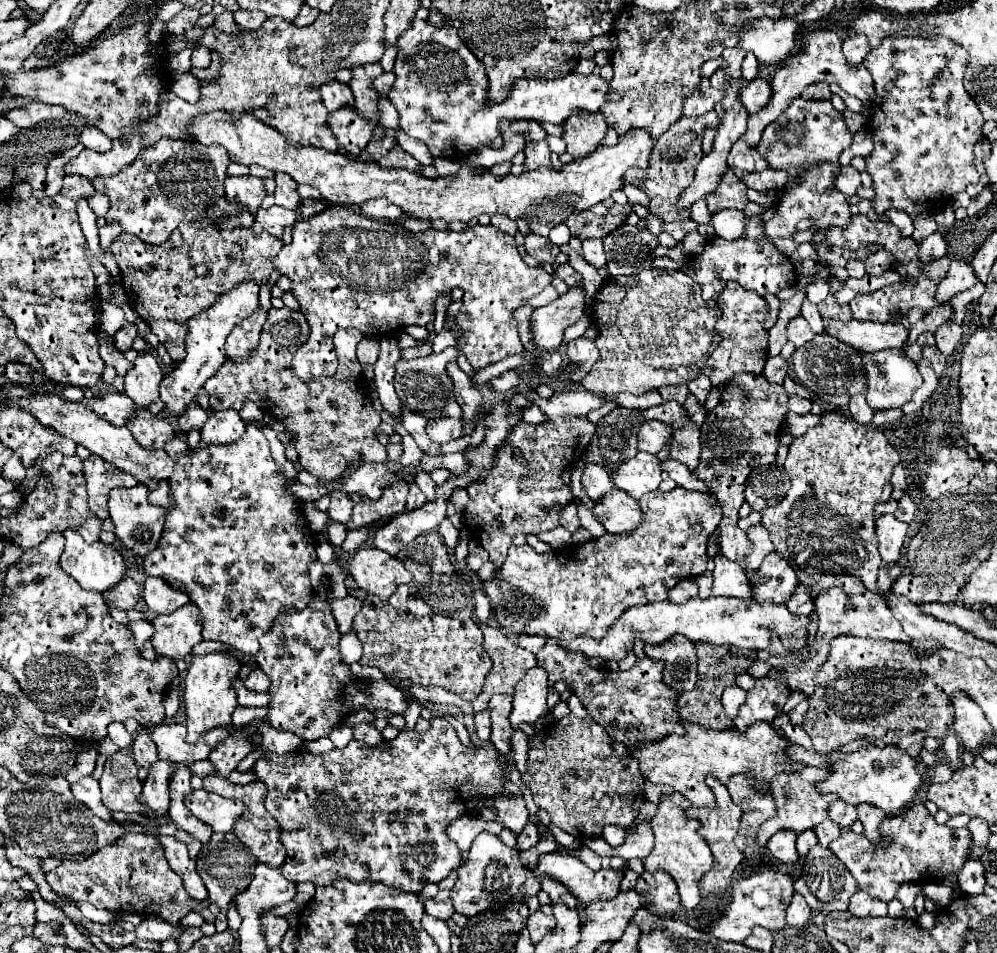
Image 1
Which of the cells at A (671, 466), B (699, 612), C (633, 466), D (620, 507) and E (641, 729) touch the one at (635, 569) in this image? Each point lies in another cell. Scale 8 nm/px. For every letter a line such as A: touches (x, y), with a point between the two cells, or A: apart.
A: touches (699, 491)
B: touches (614, 624)
C: touches (647, 493)
D: touches (635, 527)
E: touches (555, 638)

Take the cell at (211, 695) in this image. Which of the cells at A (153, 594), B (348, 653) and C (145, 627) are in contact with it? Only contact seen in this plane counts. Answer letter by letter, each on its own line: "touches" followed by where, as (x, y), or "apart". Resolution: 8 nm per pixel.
A: apart
B: apart
C: apart

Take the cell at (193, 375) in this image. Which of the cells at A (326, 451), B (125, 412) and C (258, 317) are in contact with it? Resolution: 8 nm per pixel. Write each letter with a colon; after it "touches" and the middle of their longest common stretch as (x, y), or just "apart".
A: touches (214, 373)
B: apart
C: touches (233, 327)

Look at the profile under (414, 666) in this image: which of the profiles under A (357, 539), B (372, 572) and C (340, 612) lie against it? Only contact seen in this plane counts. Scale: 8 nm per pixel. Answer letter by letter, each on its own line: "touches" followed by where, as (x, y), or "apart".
A: apart
B: touches (390, 594)
C: touches (355, 615)

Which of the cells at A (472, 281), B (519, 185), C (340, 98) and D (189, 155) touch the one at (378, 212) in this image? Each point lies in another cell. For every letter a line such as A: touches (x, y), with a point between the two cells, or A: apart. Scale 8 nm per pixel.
A: touches (373, 218)
B: touches (387, 200)
C: apart
D: apart

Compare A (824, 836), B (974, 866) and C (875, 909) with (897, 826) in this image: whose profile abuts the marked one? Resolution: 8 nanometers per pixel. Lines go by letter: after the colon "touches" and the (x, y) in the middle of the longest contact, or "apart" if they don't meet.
A: touches (836, 838)
B: touches (961, 867)
C: touches (872, 895)

